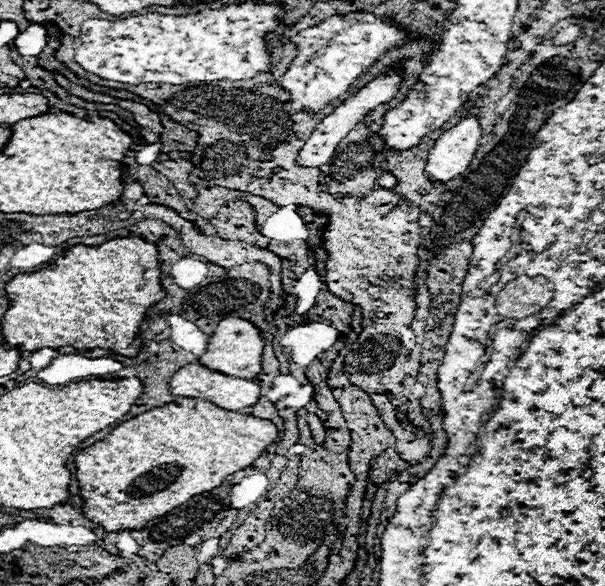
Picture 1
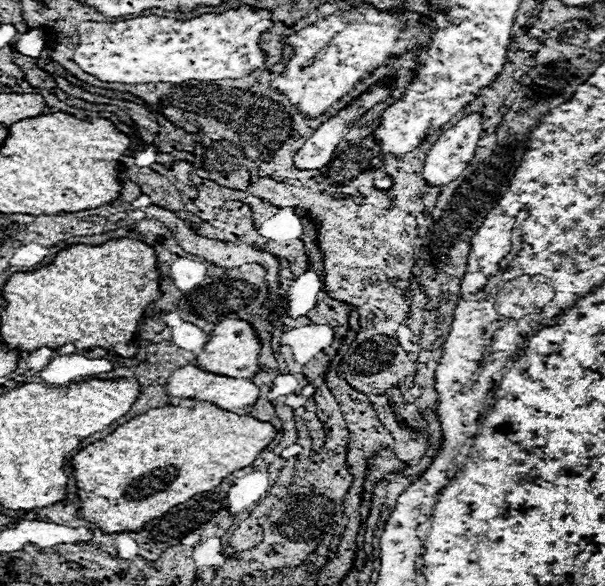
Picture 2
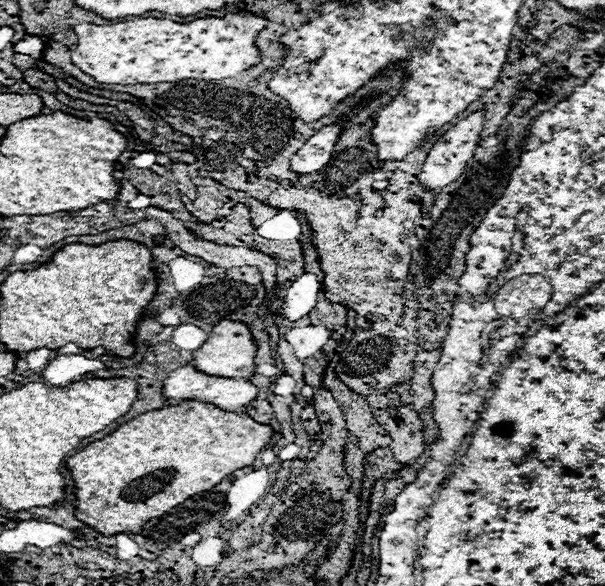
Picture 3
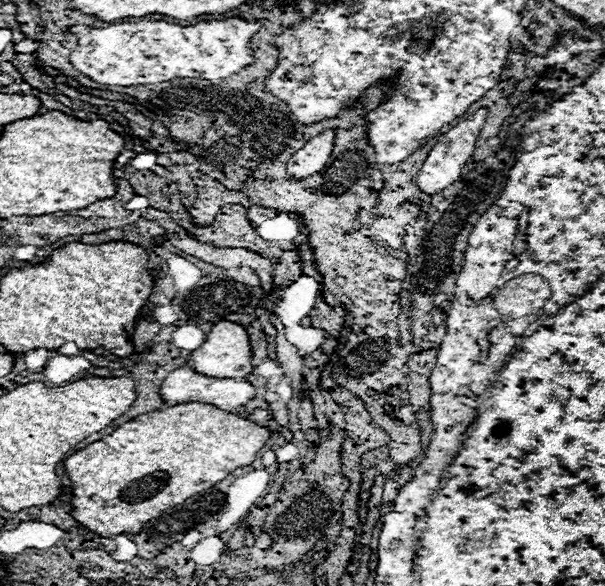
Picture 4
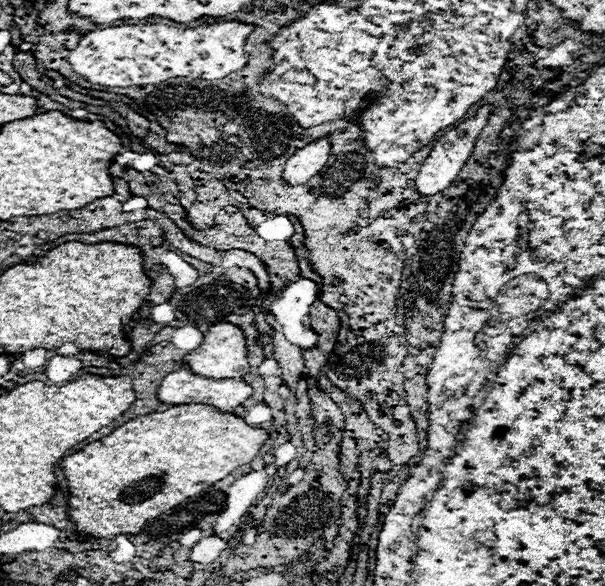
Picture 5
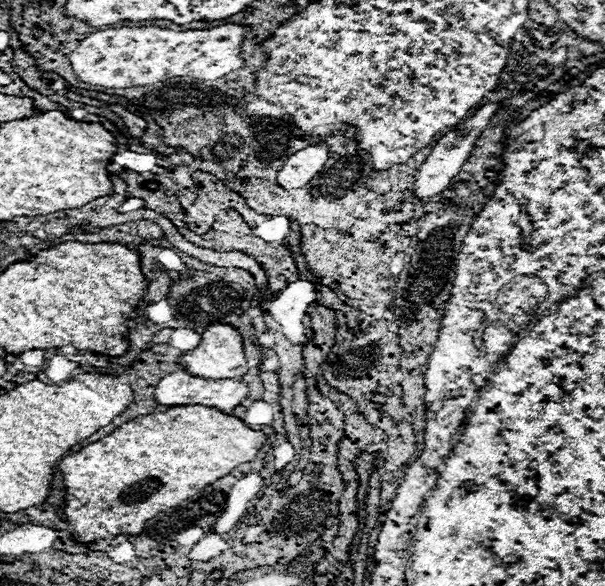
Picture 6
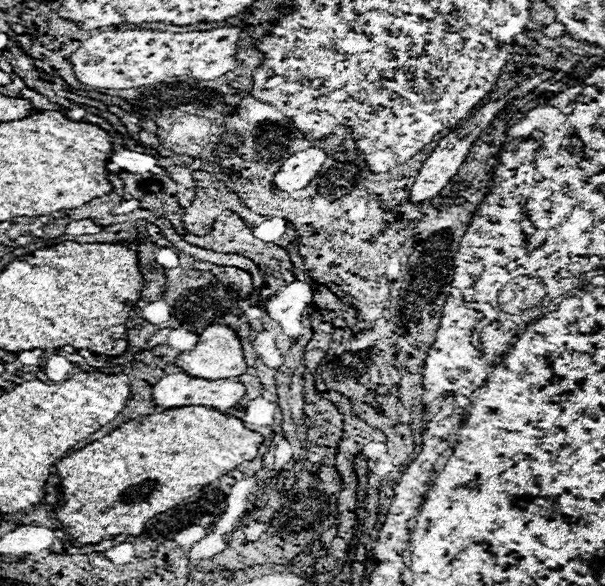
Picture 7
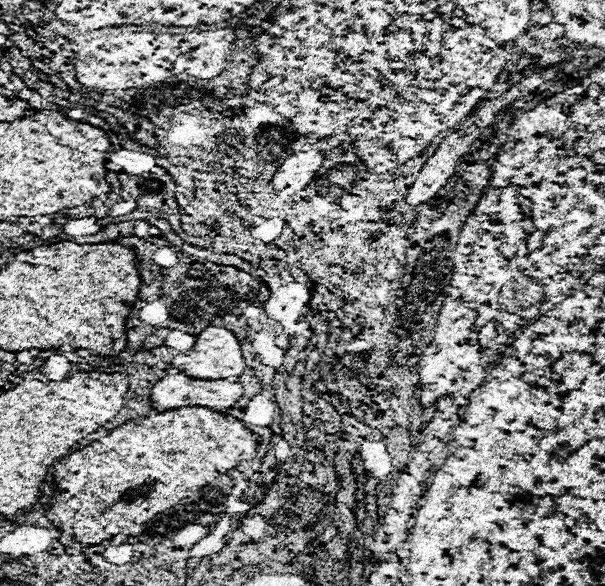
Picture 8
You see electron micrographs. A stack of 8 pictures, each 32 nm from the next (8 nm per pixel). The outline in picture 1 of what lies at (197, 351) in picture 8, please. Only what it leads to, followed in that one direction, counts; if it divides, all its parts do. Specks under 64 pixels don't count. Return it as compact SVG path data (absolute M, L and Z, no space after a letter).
M226 316L224 320L218 322L214 334L210 336L206 352L198 360L210 370L220 370L236 378L256 378L258 374L262 374L262 350L264 350L262 332L250 320L238 316Z

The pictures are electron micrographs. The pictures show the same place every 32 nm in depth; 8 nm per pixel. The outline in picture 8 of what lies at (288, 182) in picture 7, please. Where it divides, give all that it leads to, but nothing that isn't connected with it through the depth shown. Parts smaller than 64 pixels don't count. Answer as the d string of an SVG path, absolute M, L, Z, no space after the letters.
M310 148L306 152L297 152L288 156L280 170L276 170L270 188L278 190L278 194L284 196L292 196L298 190L302 190L308 182L311 182L317 177L318 169L321 167L325 156L322 150L318 148Z

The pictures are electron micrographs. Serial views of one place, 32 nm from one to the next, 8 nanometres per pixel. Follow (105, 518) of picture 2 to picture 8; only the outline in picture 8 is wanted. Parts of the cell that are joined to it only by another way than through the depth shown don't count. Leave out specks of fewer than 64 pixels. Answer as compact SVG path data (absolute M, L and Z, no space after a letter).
M184 406L184 408L174 408L174 410L164 410L164 412L152 412L152 414L148 414L148 416L134 418L134 420L126 422L124 426L118 426L116 430L112 430L108 436L104 436L104 438L100 438L100 440L96 440L96 442L84 446L84 448L78 450L78 452L72 452L68 458L64 458L64 460L60 460L60 462L56 464L56 478L58 478L60 490L58 490L56 500L54 500L52 506L50 506L48 514L50 514L50 518L54 518L54 520L58 522L58 526L62 528L62 538L60 538L60 540L62 540L64 544L72 546L72 548L78 548L78 550L82 550L82 548L88 546L88 544L100 544L102 540L110 540L114 534L120 534L120 532L122 532L122 534L140 534L142 528L144 528L144 522L146 522L148 518L152 518L154 514L164 512L164 510L168 510L168 508L172 508L172 506L176 506L182 498L192 496L196 490L200 490L202 486L206 486L208 482L212 482L216 476L220 476L220 474L232 470L232 468L238 466L242 460L252 458L254 452L256 452L258 442L260 442L260 436L258 436L254 430L250 430L240 418L230 416L230 414L222 414L222 412L212 410L212 408L208 408L208 406Z

